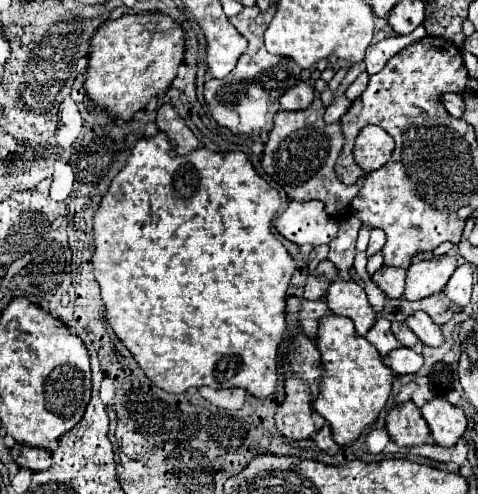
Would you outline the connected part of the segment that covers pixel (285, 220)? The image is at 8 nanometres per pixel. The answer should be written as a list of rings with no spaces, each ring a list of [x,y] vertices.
[[[291,200],[287,210],[275,220],[275,228],[293,244],[321,246],[337,236],[337,220],[329,218],[321,200]]]

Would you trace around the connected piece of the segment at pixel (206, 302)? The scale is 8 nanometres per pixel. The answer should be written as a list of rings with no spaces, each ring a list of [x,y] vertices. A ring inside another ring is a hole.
[[[163,132],[151,138],[141,138],[133,146],[125,168],[113,178],[107,194],[103,196],[95,216],[93,216],[93,236],[95,252],[91,258],[95,280],[101,286],[101,296],[105,302],[105,312],[109,326],[117,338],[133,354],[145,376],[161,390],[171,394],[181,394],[189,388],[243,388],[255,398],[267,398],[277,386],[277,346],[285,334],[285,292],[289,280],[295,272],[295,262],[285,246],[271,232],[271,220],[279,210],[279,194],[271,188],[251,166],[247,154],[243,152],[211,152],[207,148],[197,148],[191,154],[173,154],[173,148]]]

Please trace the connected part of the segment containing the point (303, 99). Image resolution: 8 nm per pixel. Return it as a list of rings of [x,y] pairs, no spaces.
[[[297,82],[293,88],[289,88],[283,96],[281,96],[281,110],[305,110],[315,98],[314,89],[307,82]]]

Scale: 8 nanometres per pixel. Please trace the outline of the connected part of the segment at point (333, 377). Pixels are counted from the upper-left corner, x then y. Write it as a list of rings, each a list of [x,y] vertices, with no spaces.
[[[329,312],[319,320],[317,350],[321,354],[323,376],[313,408],[329,422],[333,440],[339,446],[345,446],[355,442],[361,432],[375,422],[391,394],[393,374],[383,364],[377,348],[373,348],[363,336],[355,332],[355,326],[347,316]]]

